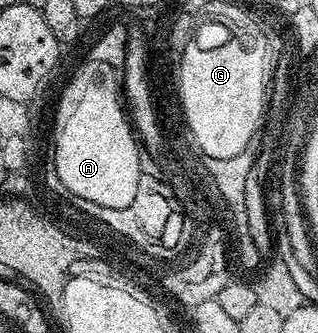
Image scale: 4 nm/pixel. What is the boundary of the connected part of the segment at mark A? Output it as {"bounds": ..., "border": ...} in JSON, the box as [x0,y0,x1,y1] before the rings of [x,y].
{"bounds":[52,67,144,208],"border":[[[78,67],[74,75],[58,101],[58,117],[62,122],[58,125],[52,148],[56,172],[64,186],[84,200],[108,208],[128,207],[132,199],[136,198],[144,162],[138,158],[140,145],[124,108],[123,90],[113,85],[110,75],[94,67],[86,70]]]}

